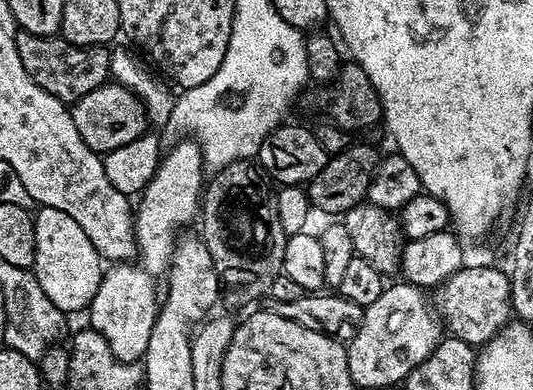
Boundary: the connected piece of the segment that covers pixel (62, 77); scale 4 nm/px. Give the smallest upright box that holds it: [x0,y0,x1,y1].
[16,30,111,104]

